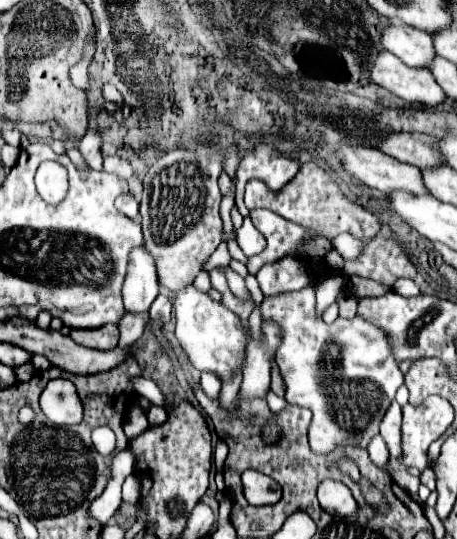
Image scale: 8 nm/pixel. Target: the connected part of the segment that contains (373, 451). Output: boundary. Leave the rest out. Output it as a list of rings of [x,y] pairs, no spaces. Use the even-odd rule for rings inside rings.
[[[375,436],[373,442],[371,442],[371,446],[367,450],[369,450],[369,456],[371,456],[371,460],[373,460],[375,466],[383,468],[387,464],[389,452],[387,452],[387,446],[385,446],[385,442],[383,442],[381,436]]]

